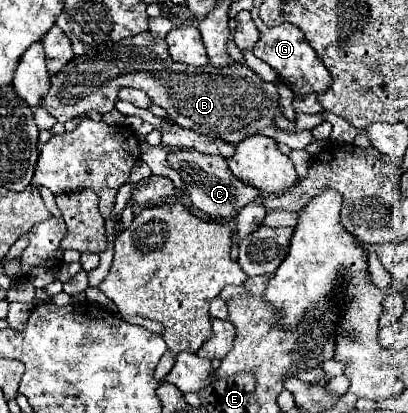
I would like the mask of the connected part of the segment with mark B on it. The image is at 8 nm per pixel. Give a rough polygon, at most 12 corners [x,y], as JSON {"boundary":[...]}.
{"boundary":[[141,32],[51,76],[59,122],[127,86],[177,126],[239,144],[275,122],[277,86],[171,62]]}

